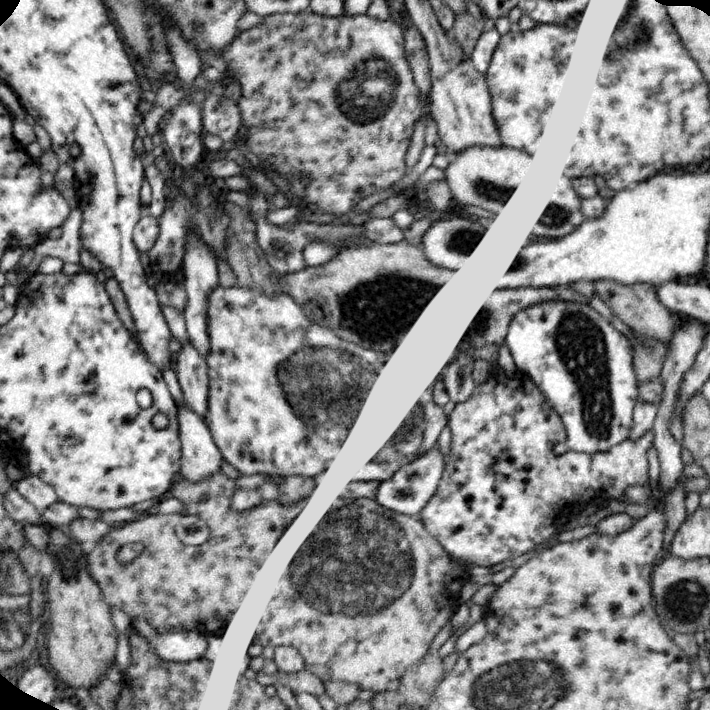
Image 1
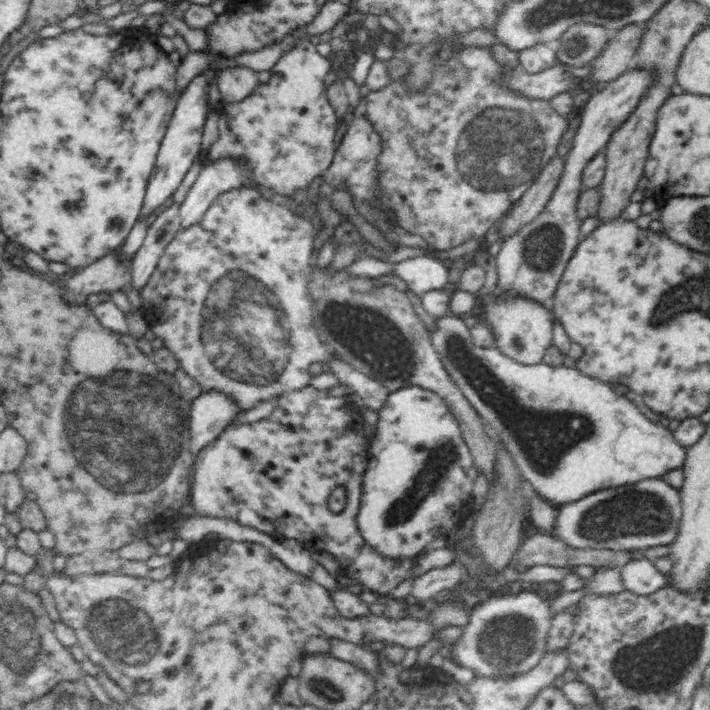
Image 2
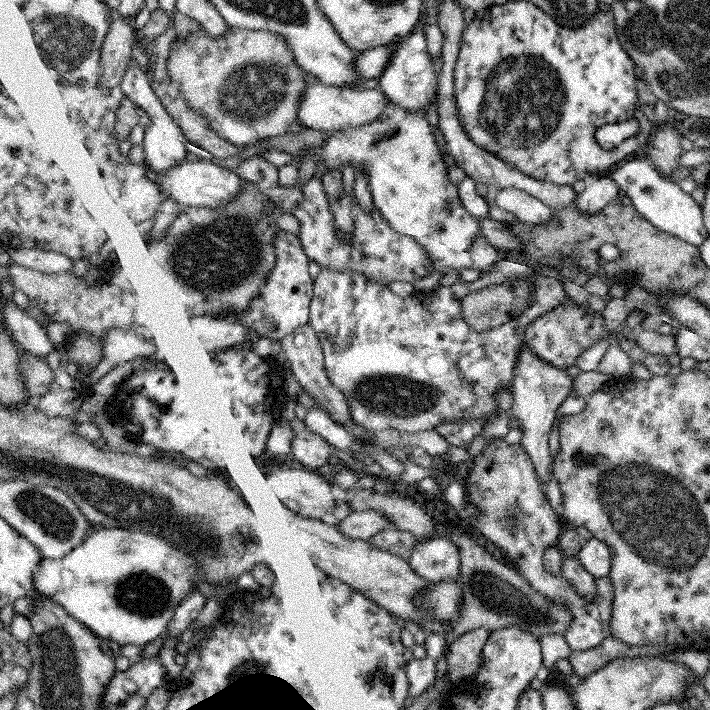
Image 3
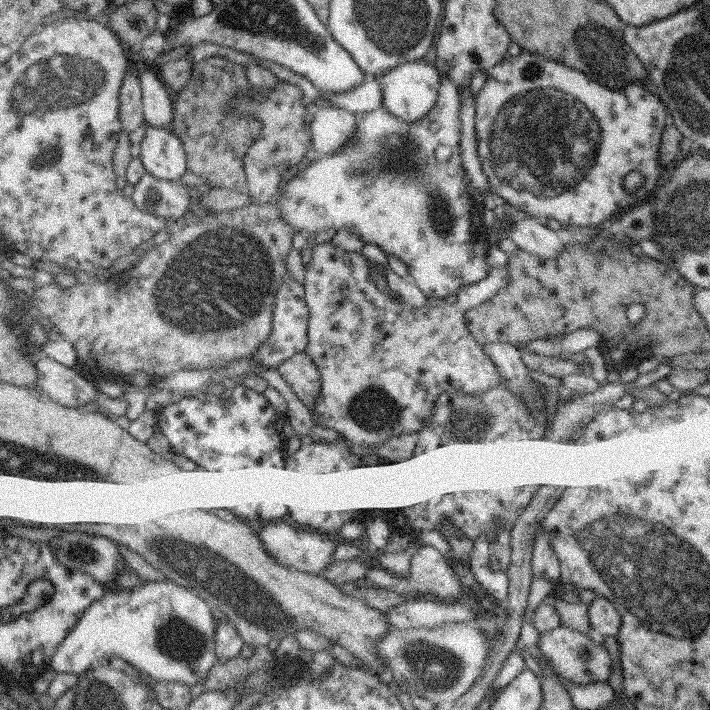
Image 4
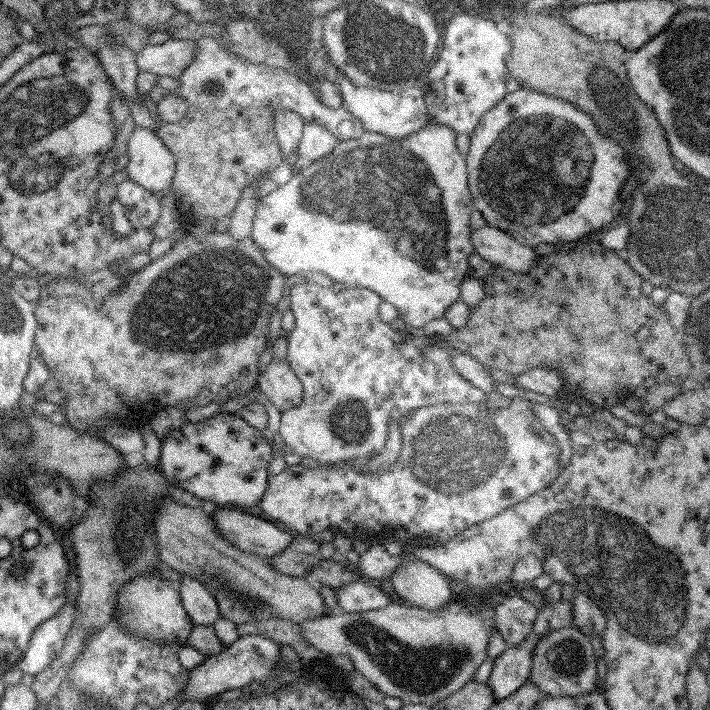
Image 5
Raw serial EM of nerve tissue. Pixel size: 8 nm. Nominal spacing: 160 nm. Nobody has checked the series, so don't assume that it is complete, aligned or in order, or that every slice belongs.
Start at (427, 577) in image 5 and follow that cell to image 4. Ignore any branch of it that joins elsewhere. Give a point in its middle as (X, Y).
(429, 576)

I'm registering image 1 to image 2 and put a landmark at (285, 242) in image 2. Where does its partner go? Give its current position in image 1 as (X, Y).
(275, 299)

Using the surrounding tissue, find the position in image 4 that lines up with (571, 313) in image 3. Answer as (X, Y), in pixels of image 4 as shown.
(564, 344)

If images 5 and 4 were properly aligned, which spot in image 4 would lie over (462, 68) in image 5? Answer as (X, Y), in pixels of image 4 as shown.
(465, 36)

